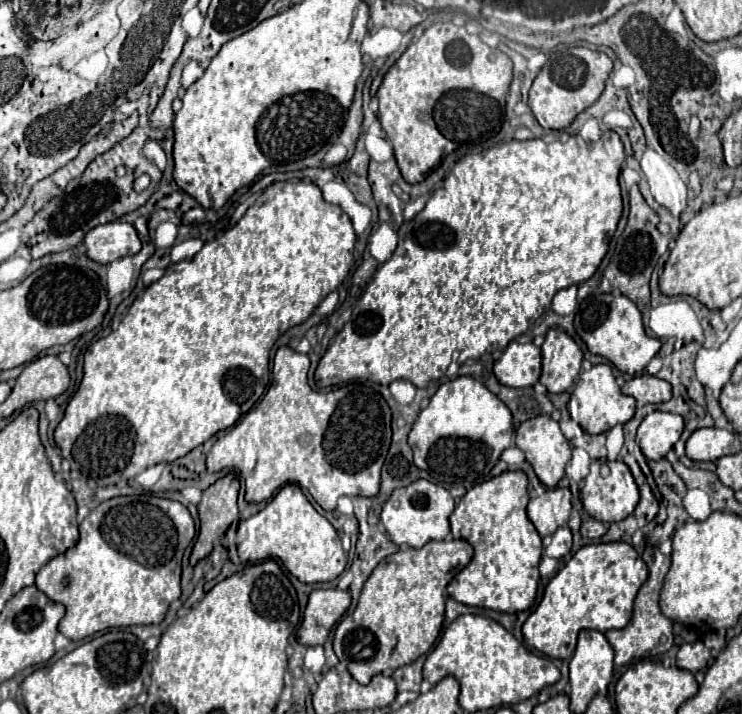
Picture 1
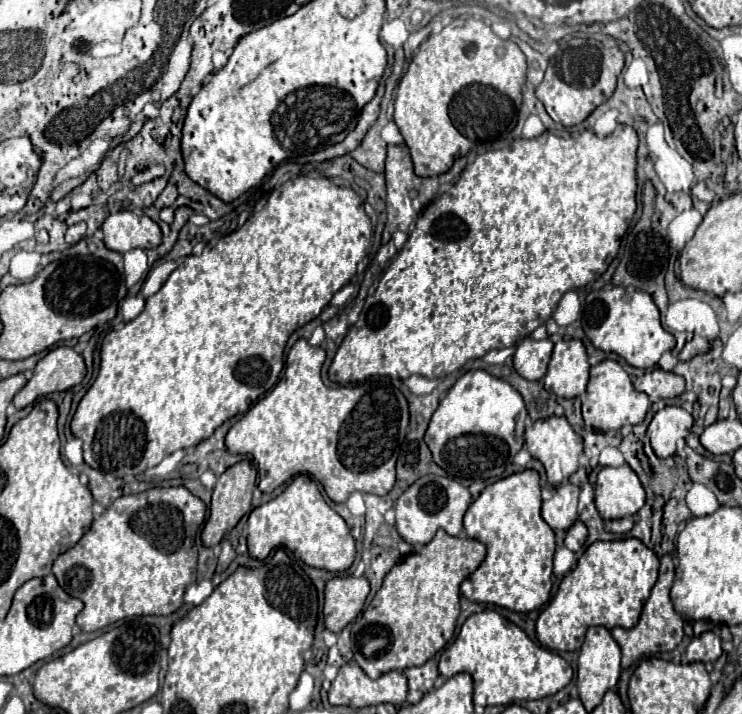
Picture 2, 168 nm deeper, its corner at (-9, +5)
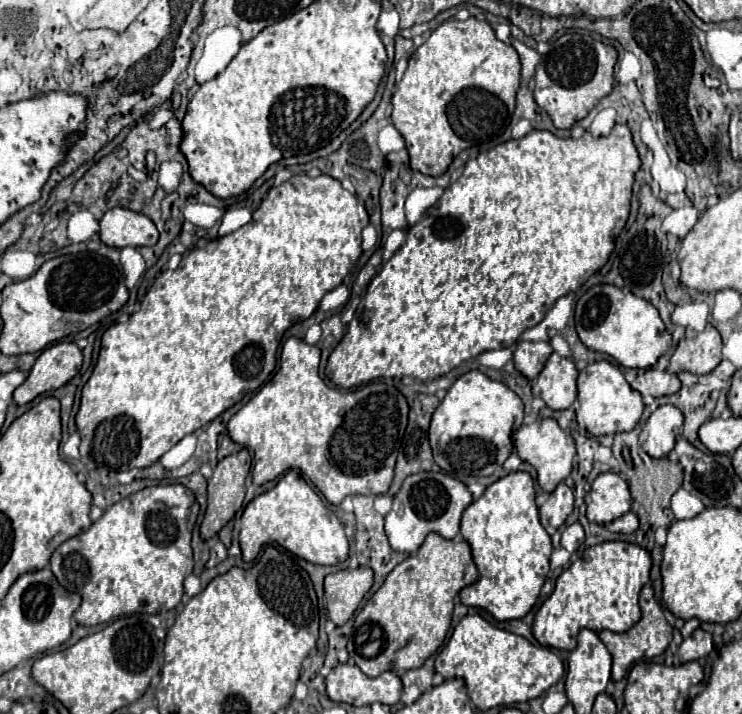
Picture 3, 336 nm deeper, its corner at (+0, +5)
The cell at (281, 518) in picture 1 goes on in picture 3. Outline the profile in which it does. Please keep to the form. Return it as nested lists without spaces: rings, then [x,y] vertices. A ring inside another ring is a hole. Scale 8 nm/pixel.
[[[289,470],[275,488],[259,494],[253,498],[243,516],[241,516],[241,534],[239,542],[233,541],[228,548],[230,557],[238,557],[243,552],[243,562],[253,562],[259,554],[259,550],[275,542],[289,552],[297,554],[299,558],[313,562],[313,564],[339,564],[345,562],[349,556],[349,542],[343,532],[343,524],[339,518],[323,504],[323,500],[317,496],[317,492],[299,476],[297,470]]]

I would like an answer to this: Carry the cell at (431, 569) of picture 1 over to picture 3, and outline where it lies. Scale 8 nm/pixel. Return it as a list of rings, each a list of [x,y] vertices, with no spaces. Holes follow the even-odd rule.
[[[429,534],[419,552],[403,560],[357,614],[347,644],[351,660],[371,678],[387,670],[403,674],[421,668],[446,641],[453,616],[453,598],[477,578],[479,572],[465,540],[453,542],[439,534]]]

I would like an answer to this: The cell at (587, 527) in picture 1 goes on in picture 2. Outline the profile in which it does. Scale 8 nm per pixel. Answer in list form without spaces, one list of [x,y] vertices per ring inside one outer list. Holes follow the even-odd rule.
[[[626,516],[626,518],[620,518],[620,520],[610,520],[610,522],[606,522],[606,524],[604,524],[604,528],[606,528],[608,532],[624,534],[624,532],[628,532],[628,530],[632,528],[632,518],[630,518],[630,516]]]

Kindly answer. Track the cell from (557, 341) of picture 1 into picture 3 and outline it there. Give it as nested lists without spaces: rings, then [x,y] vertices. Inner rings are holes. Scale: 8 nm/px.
[[[551,354],[533,382],[533,394],[541,396],[551,410],[567,410],[577,398],[577,368],[571,358]]]

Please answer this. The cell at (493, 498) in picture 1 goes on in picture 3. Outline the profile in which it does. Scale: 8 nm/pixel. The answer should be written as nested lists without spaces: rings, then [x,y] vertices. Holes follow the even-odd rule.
[[[513,472],[491,484],[481,498],[471,502],[461,518],[461,536],[469,542],[473,560],[479,570],[479,580],[459,592],[465,606],[487,610],[495,620],[519,620],[523,618],[539,598],[541,586],[549,574],[549,556],[553,552],[551,538],[539,522],[539,508],[535,504],[533,478],[527,472]]]

